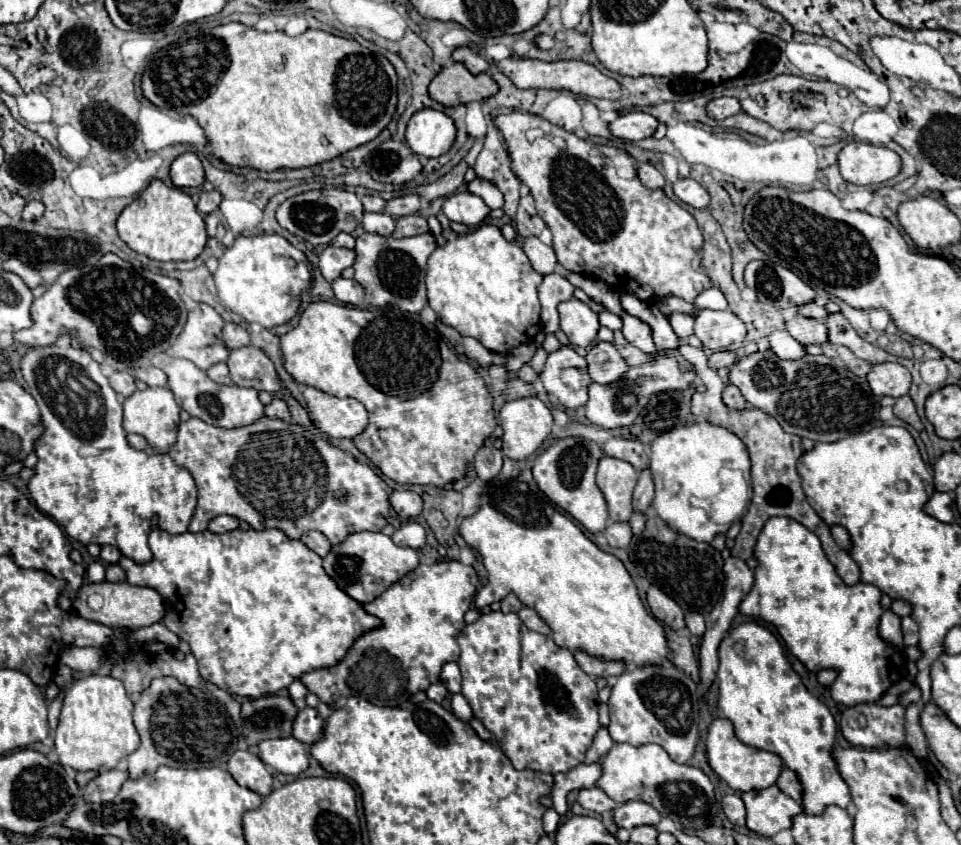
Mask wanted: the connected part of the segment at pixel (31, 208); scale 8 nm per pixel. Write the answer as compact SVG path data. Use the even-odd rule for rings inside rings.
M28 201L24 211L22 211L22 219L24 221L40 221L44 215L44 203L42 201Z

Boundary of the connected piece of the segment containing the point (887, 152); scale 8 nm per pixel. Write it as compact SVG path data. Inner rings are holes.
M852 141L840 151L838 165L846 181L854 185L878 185L900 173L902 159L884 145Z

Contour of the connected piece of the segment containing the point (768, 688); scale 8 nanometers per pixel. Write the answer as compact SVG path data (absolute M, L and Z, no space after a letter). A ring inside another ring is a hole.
M758 621L740 623L722 639L722 643L718 647L718 657L720 657L718 707L722 709L724 717L728 717L734 723L736 737L750 747L772 751L772 753L780 755L784 759L786 767L796 771L796 775L800 777L800 781L804 785L804 797L802 797L804 813L820 815L820 813L824 813L824 809L828 805L838 805L842 809L846 809L852 803L850 791L848 791L848 785L844 783L844 779L840 777L836 763L830 755L830 751L834 747L834 737L836 737L836 721L834 721L830 709L818 697L808 693L808 689L802 685L802 679L798 677L798 673L794 669L792 669L792 675L786 675L790 671L790 663L784 655L784 649L780 647L778 639L776 639L776 635Z

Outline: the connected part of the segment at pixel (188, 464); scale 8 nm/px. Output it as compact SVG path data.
M266 415L252 425L238 429L214 427L198 417L192 417L186 423L180 423L178 439L168 449L168 455L192 473L198 487L198 505L188 527L192 533L204 531L210 519L226 513L250 523L252 529L280 529L292 539L300 539L302 533L316 529L322 531L332 545L338 545L352 533L382 531L390 513L392 487L388 487L370 465L348 455L344 449L330 445L314 431L280 419L270 419Z

